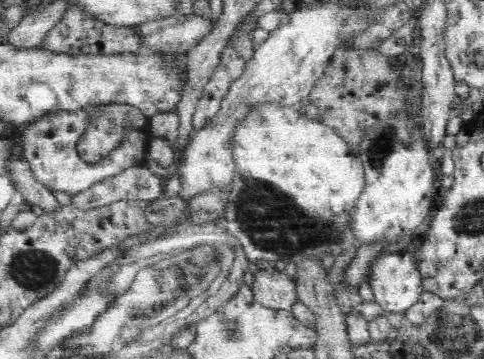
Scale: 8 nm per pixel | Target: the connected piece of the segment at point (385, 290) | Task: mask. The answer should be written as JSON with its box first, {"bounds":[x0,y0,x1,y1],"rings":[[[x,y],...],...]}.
{"bounds":[368,249,425,314],"rings":[[[412,249],[378,258],[369,271],[368,283],[383,311],[404,314],[425,290]]]}

